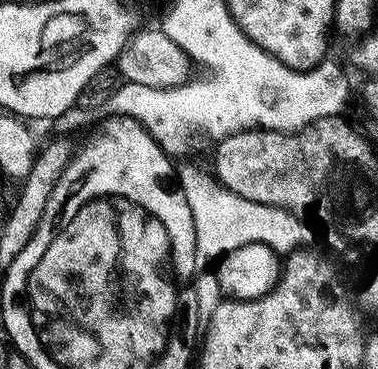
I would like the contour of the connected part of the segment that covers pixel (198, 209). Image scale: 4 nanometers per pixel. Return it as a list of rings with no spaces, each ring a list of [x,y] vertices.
[[[182,163],[178,167],[178,183],[191,206],[192,220],[195,222],[196,294],[200,312],[199,330],[202,334],[208,332],[217,309],[223,303],[220,276],[222,260],[243,246],[261,244],[266,244],[268,248],[278,252],[278,255],[290,256],[308,247],[308,243],[315,238],[312,228],[300,217],[281,208],[247,202],[215,182],[212,175],[209,176],[205,176],[204,172],[193,164]]]

